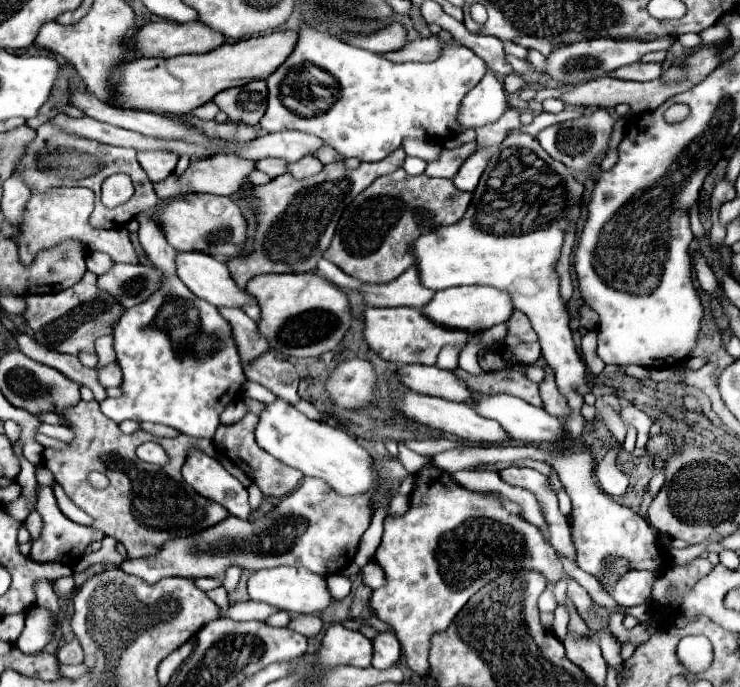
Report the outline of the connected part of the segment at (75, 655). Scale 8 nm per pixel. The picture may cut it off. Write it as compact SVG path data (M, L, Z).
M71 640L65 646L61 646L55 656L57 656L59 664L81 664L83 658L85 658L83 648L81 648L81 644L77 640Z

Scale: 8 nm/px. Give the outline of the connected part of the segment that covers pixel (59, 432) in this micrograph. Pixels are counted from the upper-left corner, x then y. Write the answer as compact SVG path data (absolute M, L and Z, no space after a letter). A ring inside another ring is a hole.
M42 423L37 432L64 442L71 442L74 438L73 432L69 428L60 425Z

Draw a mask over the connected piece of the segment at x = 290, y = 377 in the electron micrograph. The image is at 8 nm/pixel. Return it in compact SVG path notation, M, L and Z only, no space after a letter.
M267 352L267 356L255 360L251 368L245 368L245 376L253 382L259 382L261 386L275 392L279 398L291 404L299 400L297 394L299 376L295 372L295 366L287 360L279 360L273 352Z

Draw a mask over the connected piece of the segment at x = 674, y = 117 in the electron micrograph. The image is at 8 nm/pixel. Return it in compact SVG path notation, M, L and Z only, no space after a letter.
M675 104L665 112L667 122L683 122L685 116L689 116L689 106L685 106L685 104Z

